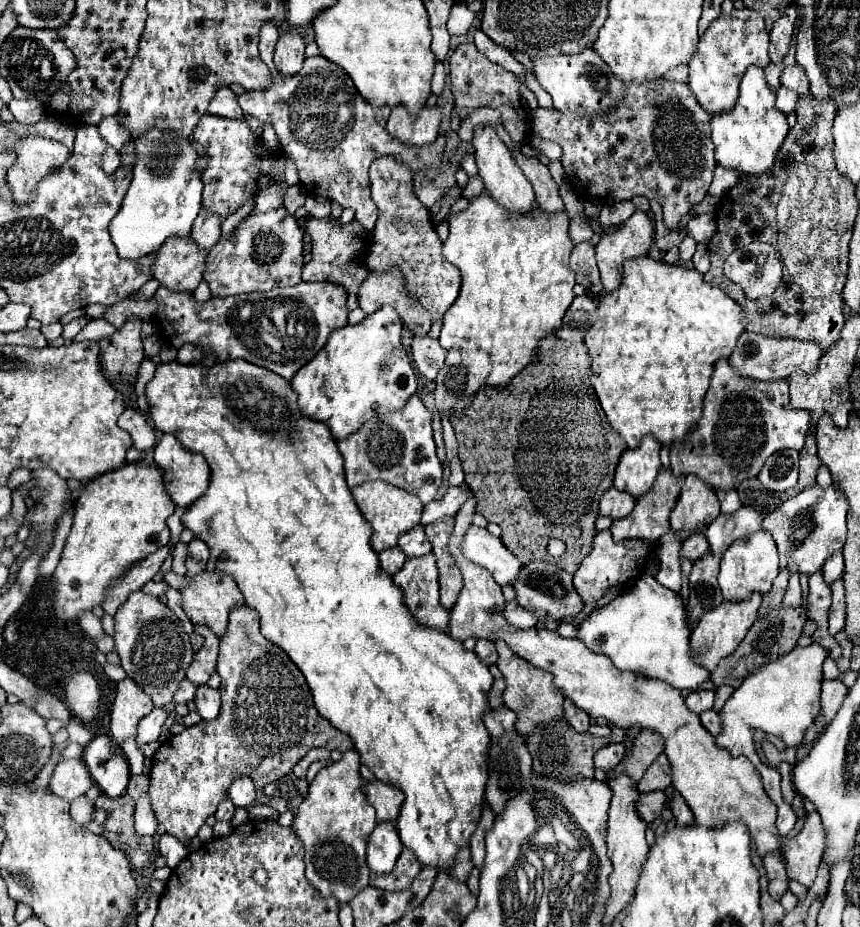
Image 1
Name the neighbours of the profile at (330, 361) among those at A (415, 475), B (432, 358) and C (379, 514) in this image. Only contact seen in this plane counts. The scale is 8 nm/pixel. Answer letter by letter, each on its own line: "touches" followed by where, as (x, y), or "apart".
A: touches (377, 418)
B: touches (411, 363)
C: apart

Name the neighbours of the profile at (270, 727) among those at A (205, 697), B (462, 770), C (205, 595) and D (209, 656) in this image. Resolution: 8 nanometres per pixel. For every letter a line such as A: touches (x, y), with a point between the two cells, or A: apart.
A: touches (219, 710)
B: touches (300, 672)
C: touches (229, 618)
D: touches (217, 655)

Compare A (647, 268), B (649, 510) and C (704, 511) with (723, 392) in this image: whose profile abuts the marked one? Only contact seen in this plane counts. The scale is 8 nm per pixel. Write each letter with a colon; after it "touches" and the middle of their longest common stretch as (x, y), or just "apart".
A: touches (702, 403)
B: touches (674, 474)
C: touches (702, 480)

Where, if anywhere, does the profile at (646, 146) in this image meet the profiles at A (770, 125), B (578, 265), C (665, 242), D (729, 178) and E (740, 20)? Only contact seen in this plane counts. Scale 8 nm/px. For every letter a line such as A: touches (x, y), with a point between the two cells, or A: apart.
A: touches (712, 140)
B: apart
C: touches (667, 228)
D: touches (712, 178)
E: touches (697, 101)

